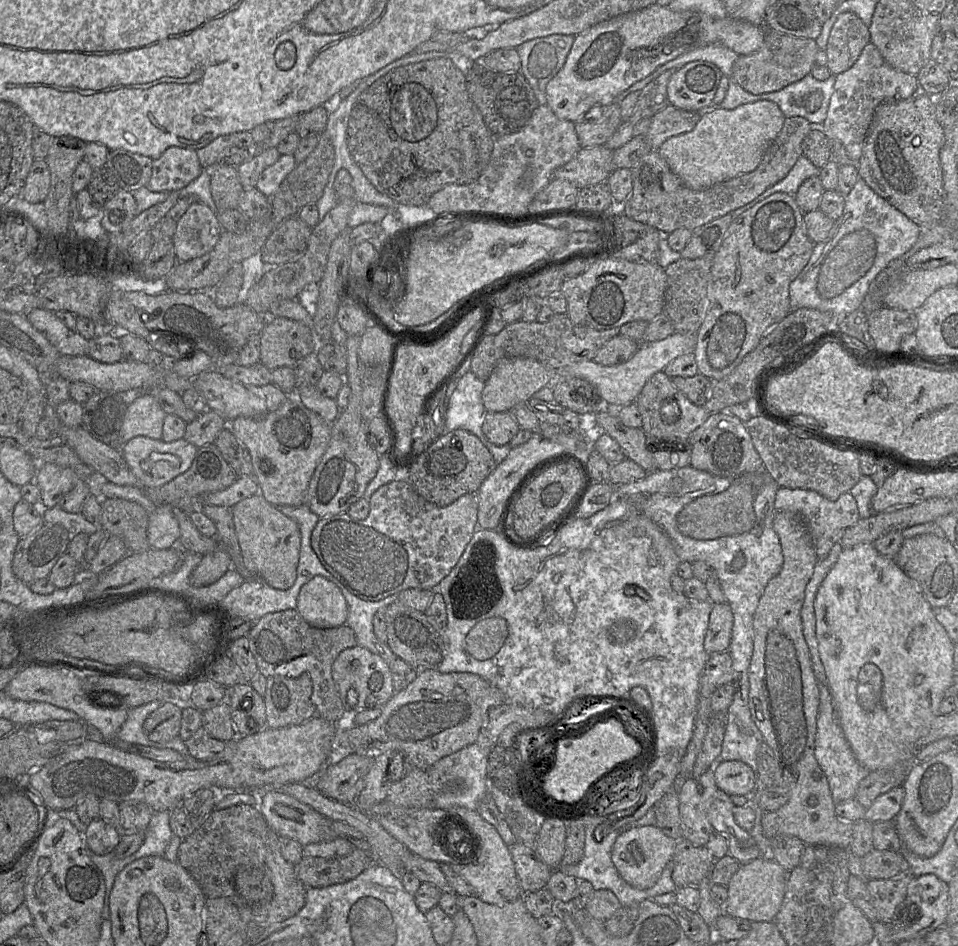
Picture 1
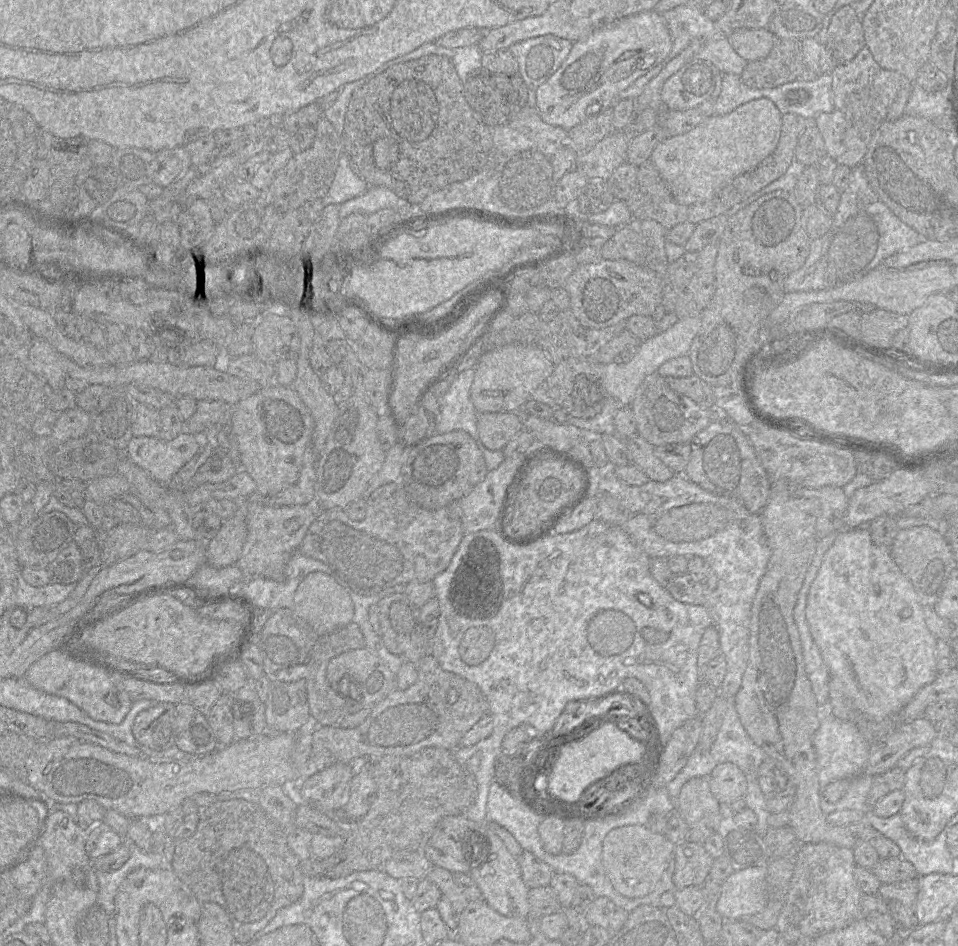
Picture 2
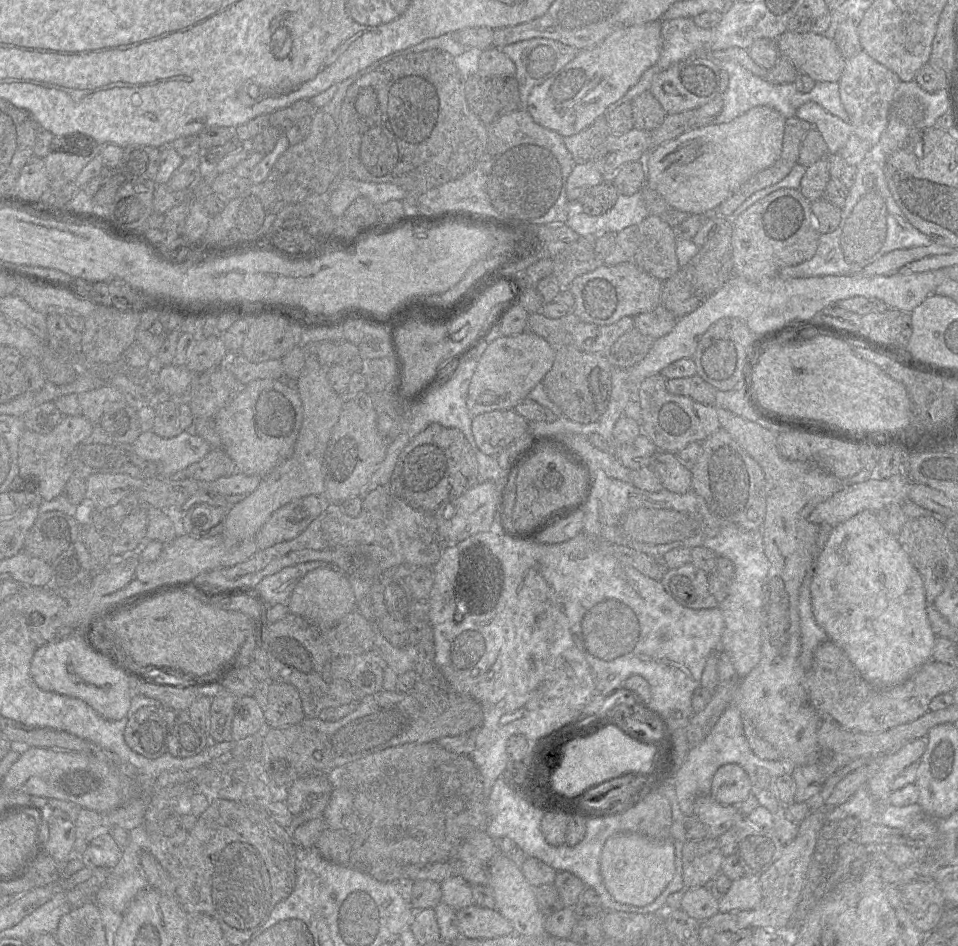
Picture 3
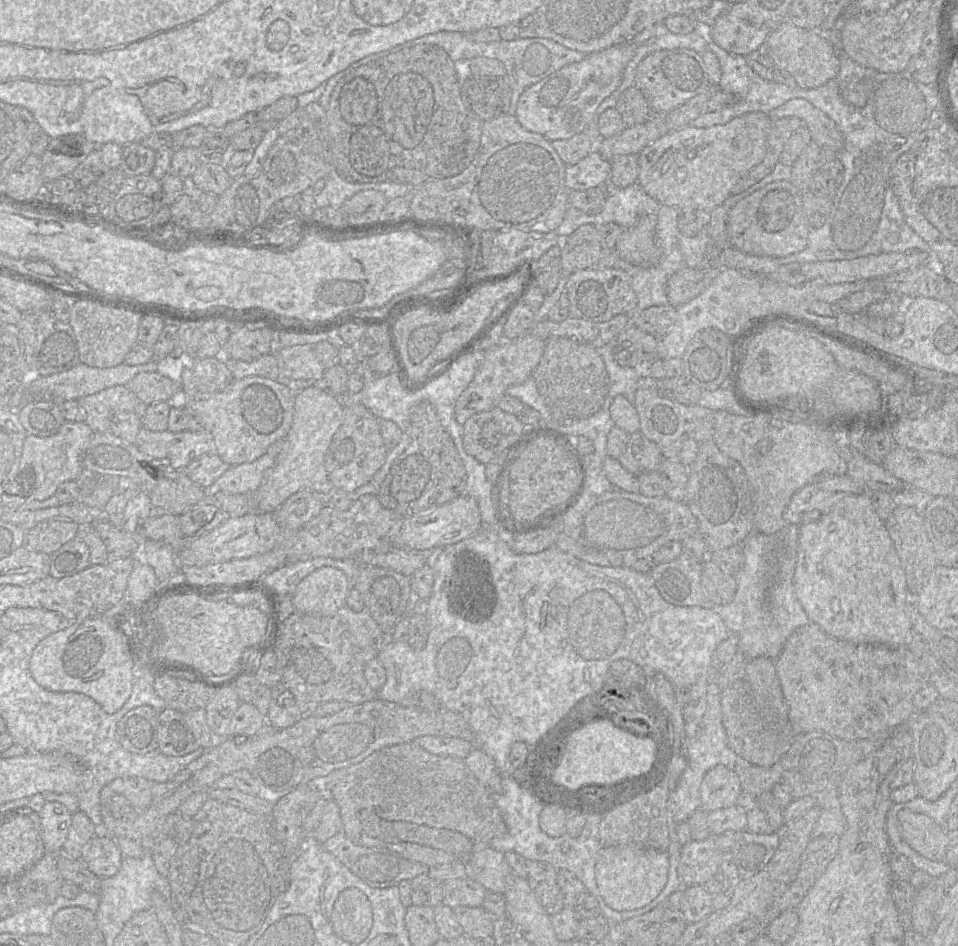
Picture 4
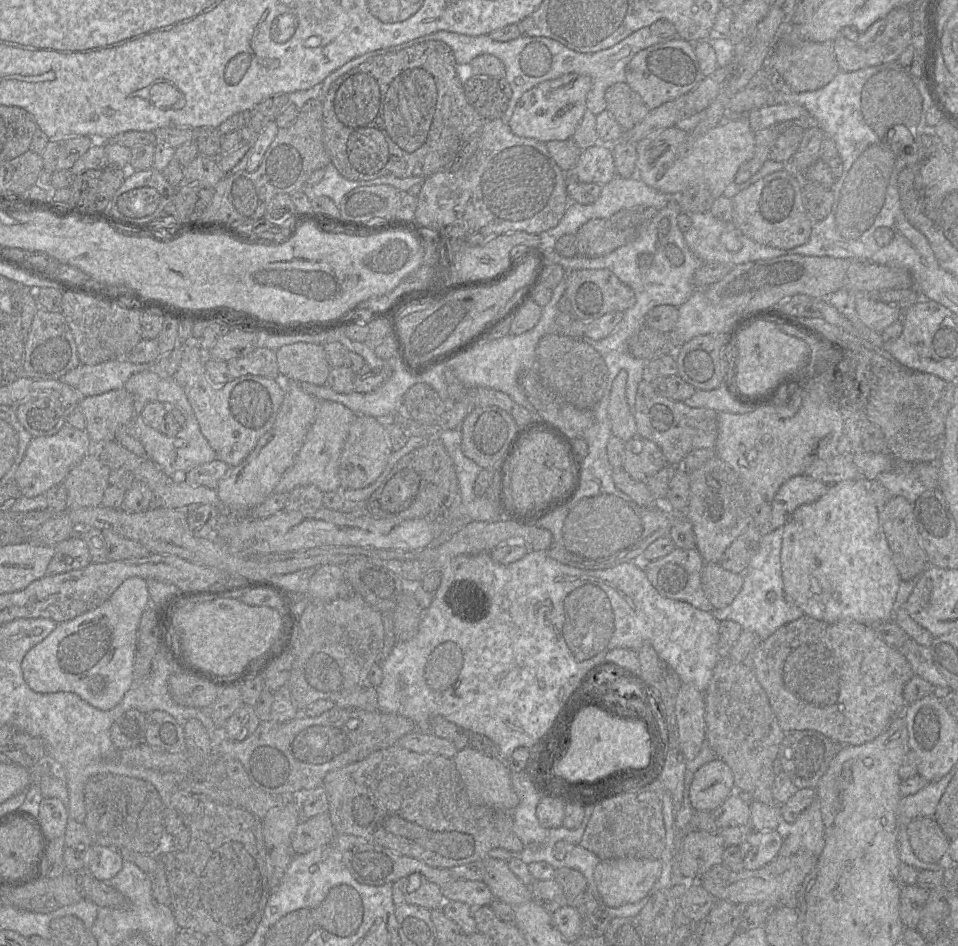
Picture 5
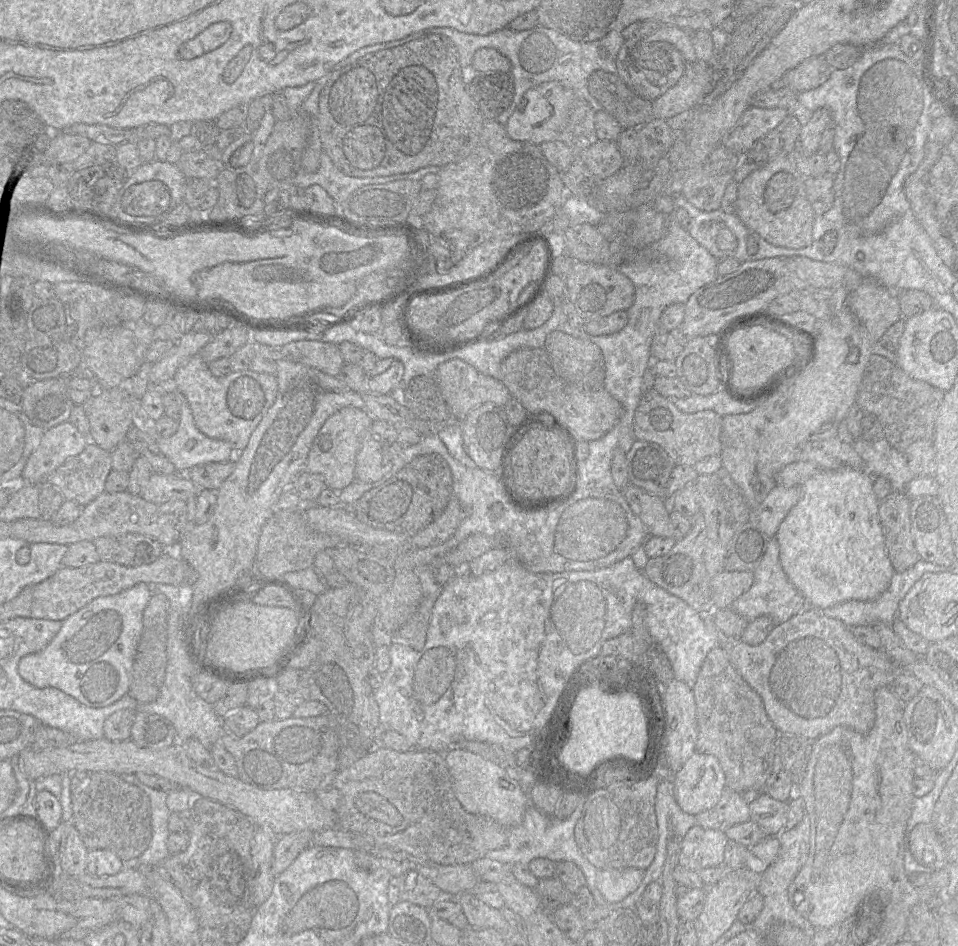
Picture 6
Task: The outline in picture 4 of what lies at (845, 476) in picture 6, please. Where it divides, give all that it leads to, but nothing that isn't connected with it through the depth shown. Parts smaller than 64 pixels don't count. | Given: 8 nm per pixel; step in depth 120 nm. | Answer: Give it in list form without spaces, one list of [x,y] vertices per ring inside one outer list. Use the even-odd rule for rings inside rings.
[[[870,493],[845,496],[820,519],[799,526],[797,562],[794,572],[793,585],[796,596],[810,621],[820,626],[829,635],[854,643],[878,644],[885,645],[890,648],[907,648],[907,644],[910,642],[910,635],[913,630],[913,626],[911,620],[912,604],[907,586],[906,574],[901,565],[892,539],[886,529],[885,522],[878,516],[873,507],[870,499]]]

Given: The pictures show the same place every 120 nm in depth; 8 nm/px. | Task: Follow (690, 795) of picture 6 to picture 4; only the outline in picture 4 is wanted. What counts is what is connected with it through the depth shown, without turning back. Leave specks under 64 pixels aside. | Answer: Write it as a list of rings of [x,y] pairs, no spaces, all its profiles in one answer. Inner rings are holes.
[[[724,765],[708,770],[700,786],[700,808],[707,813],[736,805],[742,793],[739,778]]]

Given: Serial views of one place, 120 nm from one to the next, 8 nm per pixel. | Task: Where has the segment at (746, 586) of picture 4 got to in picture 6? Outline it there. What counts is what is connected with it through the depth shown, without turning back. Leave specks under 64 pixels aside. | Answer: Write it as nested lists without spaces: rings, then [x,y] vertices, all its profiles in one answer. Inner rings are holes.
[[[774,537],[770,538],[766,553],[755,568],[753,576],[754,581],[751,588],[736,599],[729,607],[749,621],[759,616],[769,616],[776,625],[779,625],[809,607],[806,599],[785,575],[779,558],[779,544]]]

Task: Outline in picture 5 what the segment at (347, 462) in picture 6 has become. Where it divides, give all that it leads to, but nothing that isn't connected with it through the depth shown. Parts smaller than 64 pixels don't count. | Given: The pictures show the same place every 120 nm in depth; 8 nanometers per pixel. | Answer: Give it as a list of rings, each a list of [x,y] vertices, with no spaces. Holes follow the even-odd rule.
[[[317,400],[315,419],[309,428],[304,443],[294,463],[282,474],[274,493],[290,493],[303,485],[314,485],[323,493],[342,490],[338,474],[341,453],[351,424],[357,415],[341,403]]]

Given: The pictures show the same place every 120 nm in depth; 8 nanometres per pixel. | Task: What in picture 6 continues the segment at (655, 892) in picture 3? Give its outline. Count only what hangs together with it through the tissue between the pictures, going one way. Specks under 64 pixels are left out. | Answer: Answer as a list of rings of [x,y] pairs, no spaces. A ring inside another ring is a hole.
[[[638,868],[598,870],[596,885],[608,902],[620,902],[639,887],[644,871]]]

